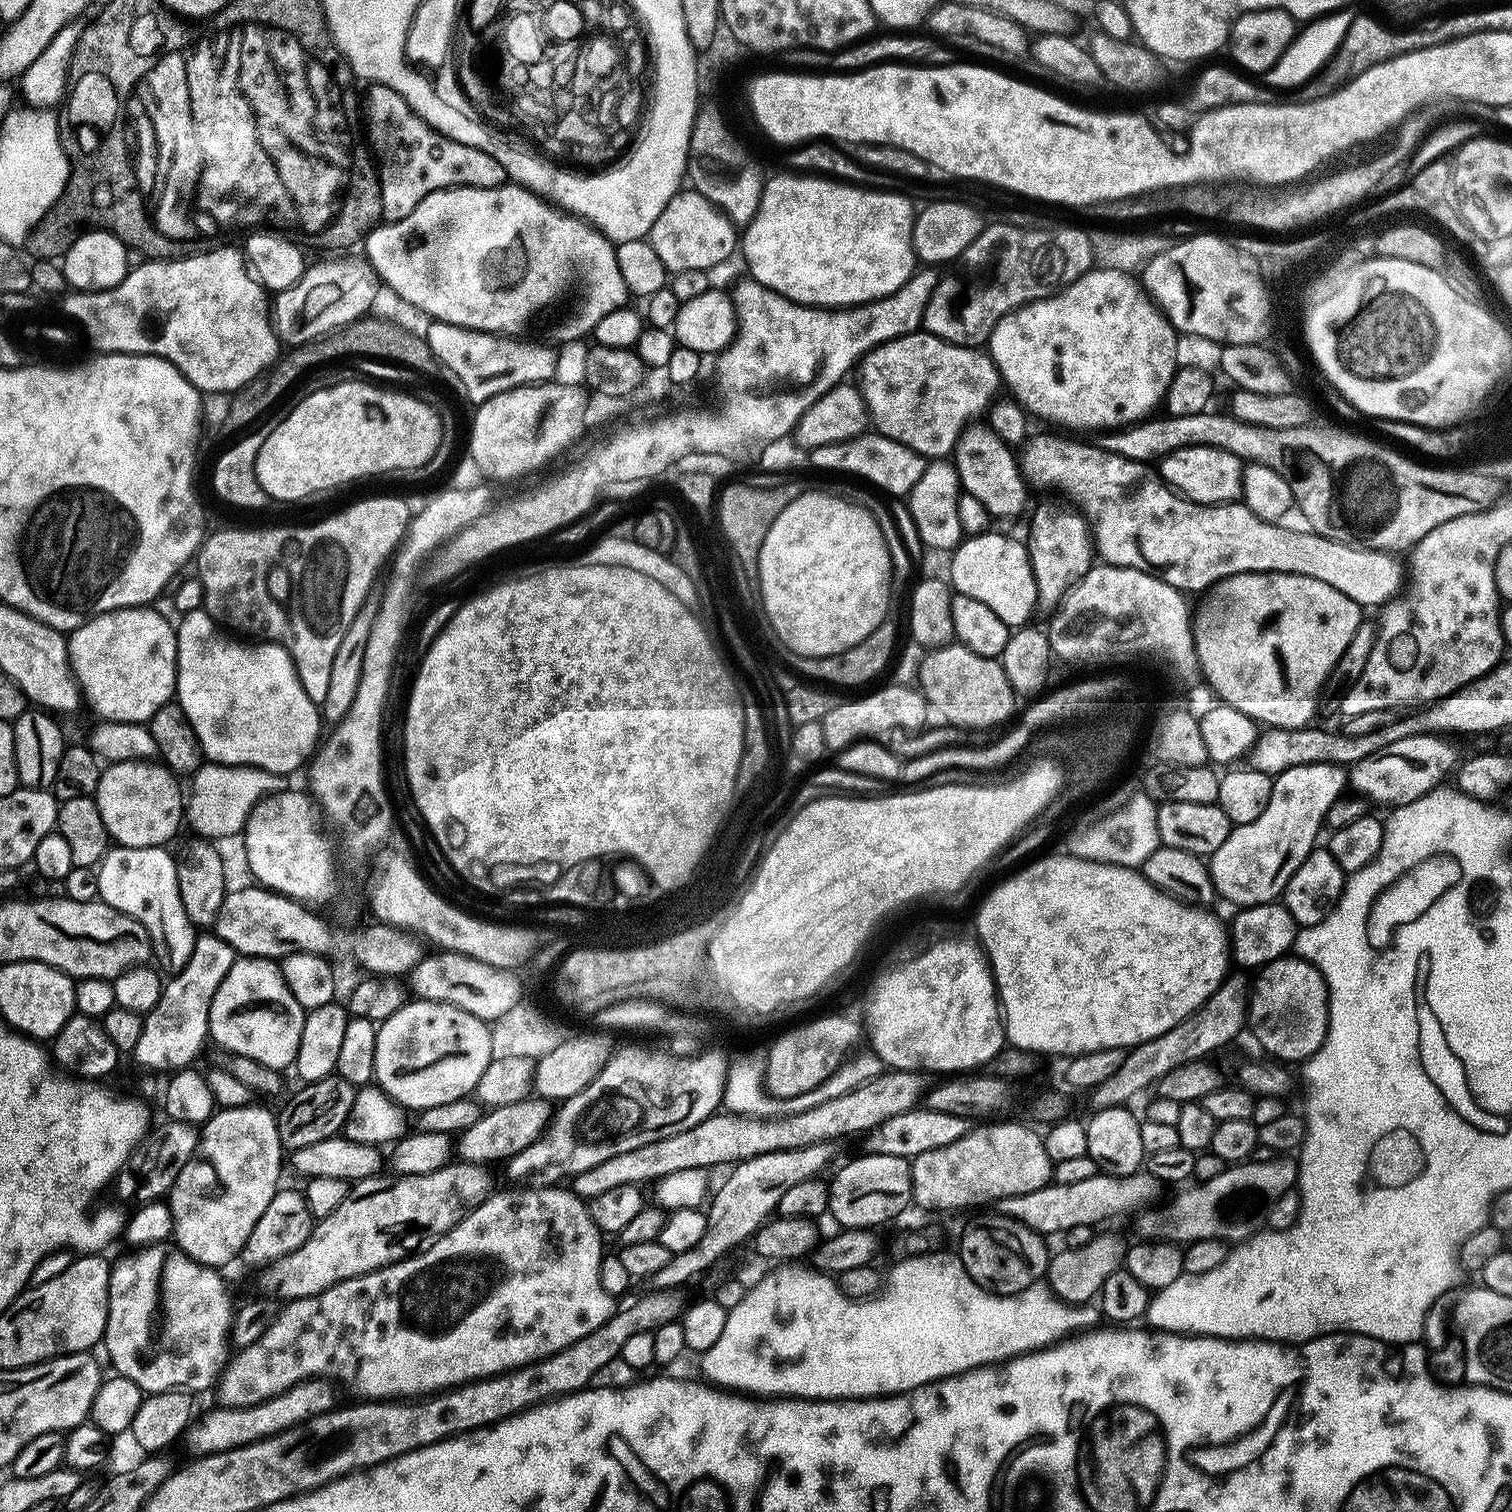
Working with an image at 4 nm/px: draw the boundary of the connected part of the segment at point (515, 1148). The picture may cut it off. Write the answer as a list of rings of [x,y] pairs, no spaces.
[[[527,1098],[514,1102],[510,1106],[485,1111],[480,1120],[459,1133],[459,1159],[481,1166],[488,1166],[491,1160],[507,1162],[514,1154],[521,1152],[541,1135],[553,1115],[553,1105],[543,1098]]]

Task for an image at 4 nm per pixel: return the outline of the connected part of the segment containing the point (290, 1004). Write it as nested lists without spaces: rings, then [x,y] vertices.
[[[239,957],[211,999],[208,1015],[209,1037],[231,1055],[254,1058],[271,1069],[281,1071],[286,1066],[291,1067],[296,1061],[305,1015],[305,1009],[294,998],[294,994],[290,993],[290,988],[281,976],[280,967],[273,959]]]

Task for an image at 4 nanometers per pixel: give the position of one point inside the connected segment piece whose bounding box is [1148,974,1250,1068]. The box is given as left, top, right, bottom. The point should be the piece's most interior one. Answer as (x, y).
(1223, 1015)

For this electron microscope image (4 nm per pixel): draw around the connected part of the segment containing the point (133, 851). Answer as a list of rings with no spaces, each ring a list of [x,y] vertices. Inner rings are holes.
[[[109,847],[95,869],[96,891],[99,899],[114,910],[134,918],[150,934],[155,955],[171,970],[186,966],[198,939],[198,932],[182,910],[178,894],[177,861],[172,860],[167,847],[126,848]]]

